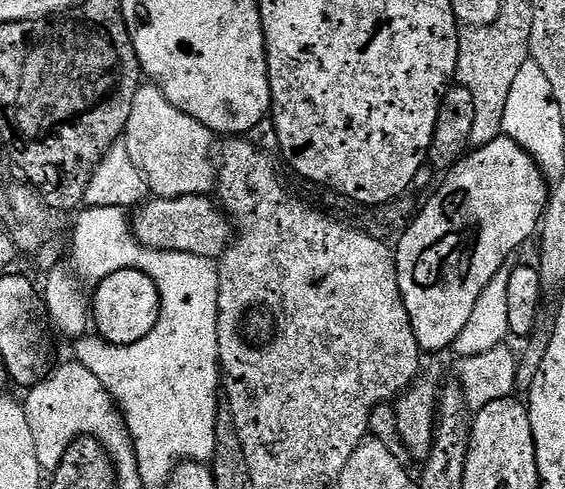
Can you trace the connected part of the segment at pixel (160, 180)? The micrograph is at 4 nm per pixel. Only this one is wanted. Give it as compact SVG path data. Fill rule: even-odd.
M150 82L139 85L129 108L122 145L127 148L128 158L155 199L201 197L213 191L216 168L206 154L212 140L213 131L176 109L158 86Z

